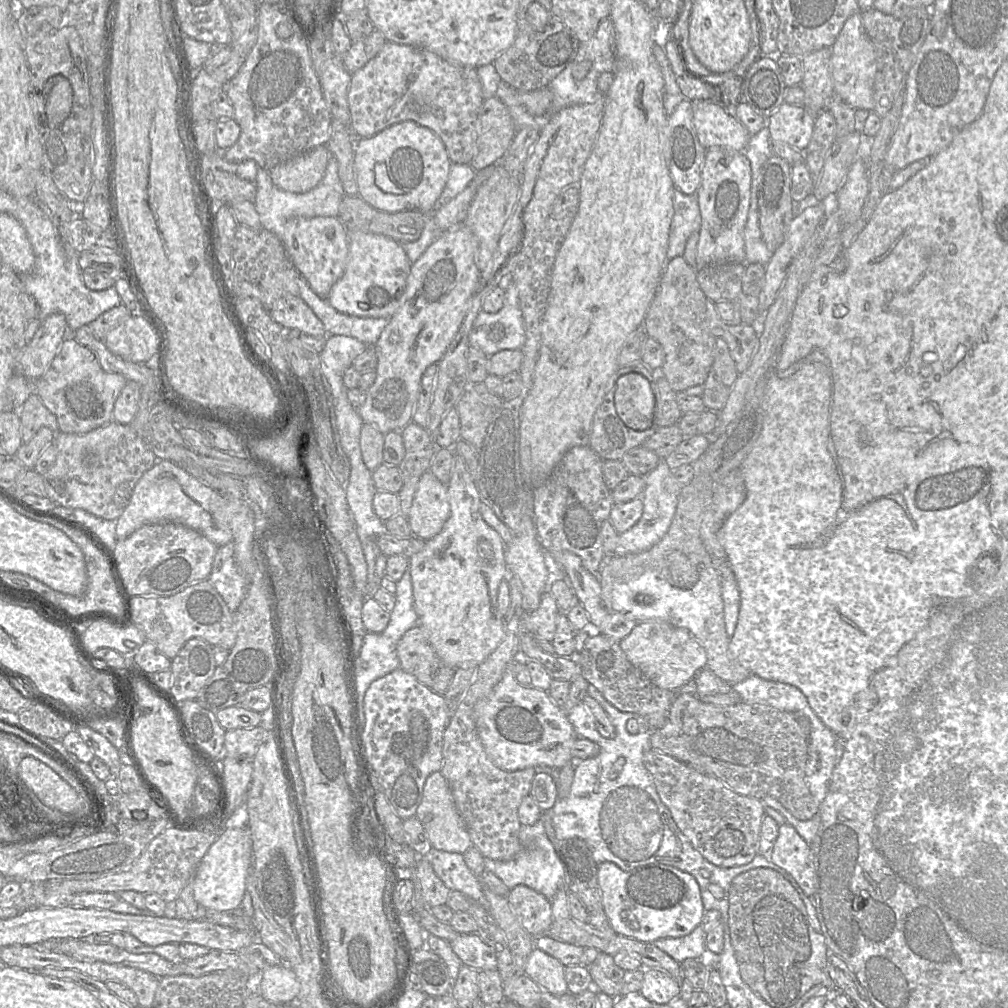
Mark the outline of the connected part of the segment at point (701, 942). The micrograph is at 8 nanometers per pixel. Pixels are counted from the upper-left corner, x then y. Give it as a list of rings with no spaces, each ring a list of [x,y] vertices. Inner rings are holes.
[[[699,925],[687,935],[658,939],[653,943],[679,963],[687,958],[700,958],[709,967],[716,967],[720,954],[712,953],[706,948],[706,935]]]

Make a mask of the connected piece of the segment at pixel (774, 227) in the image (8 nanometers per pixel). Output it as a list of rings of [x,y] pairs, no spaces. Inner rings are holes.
[[[773,155],[761,168],[759,223],[763,240],[772,253],[782,244],[787,224],[795,218],[791,212],[791,166],[784,159]]]

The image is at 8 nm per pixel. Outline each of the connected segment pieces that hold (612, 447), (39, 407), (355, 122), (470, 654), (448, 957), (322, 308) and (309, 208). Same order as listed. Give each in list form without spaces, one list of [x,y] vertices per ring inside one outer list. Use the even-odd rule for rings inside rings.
[[[640,361],[635,365],[619,367],[617,372],[610,379],[608,383],[608,391],[594,414],[588,442],[588,446],[593,449],[603,460],[621,460],[623,455],[628,450],[641,446],[645,440],[655,432],[656,428],[661,428],[653,426],[643,431],[629,428],[619,418],[614,405],[616,383],[621,376],[629,373],[639,373],[647,377],[649,380],[653,380],[653,372],[660,374],[659,370],[652,370]]]
[[[35,393],[30,395],[18,411],[22,442],[28,442],[42,427],[58,431],[56,416],[50,412]]]
[[[386,42],[377,56],[352,74],[348,92],[350,128],[358,137],[367,138],[399,122],[414,121],[439,136],[452,163],[470,164],[478,153],[479,113],[483,102],[476,68],[449,62],[422,48]]]
[[[455,455],[453,472],[447,486],[450,516],[442,531],[427,540],[420,552],[409,557],[408,569],[412,578],[418,624],[425,629],[437,655],[450,668],[476,668],[499,646],[505,636],[504,620],[498,610],[497,595],[499,585],[510,575],[505,560],[507,544],[483,519],[480,513],[482,501],[476,483],[459,455]]]
[[[429,934],[423,943],[422,950],[431,950],[437,954],[442,961],[423,960],[414,962],[414,959],[412,959],[412,964],[405,979],[405,987],[414,988],[415,984],[419,984],[419,989],[429,994],[429,996],[441,997],[443,995],[450,995],[455,984],[458,970],[464,965],[453,951],[450,941]]]
[[[301,275],[298,286],[300,297],[322,321],[328,335],[349,336],[374,345],[388,324],[389,318],[357,317],[337,311],[317,295]]]
[[[332,155],[328,158],[325,174],[321,182],[306,193],[292,193],[280,189],[272,182],[269,171],[259,168],[256,177],[257,193],[254,200],[261,226],[275,234],[281,241],[285,223],[292,218],[313,218],[319,216],[338,217],[342,199],[346,195],[338,175],[337,160]]]

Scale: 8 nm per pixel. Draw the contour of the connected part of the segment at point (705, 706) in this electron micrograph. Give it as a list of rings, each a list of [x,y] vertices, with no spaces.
[[[677,692],[666,721],[661,728],[651,731],[653,749],[670,755],[677,760],[698,767],[714,776],[732,791],[762,799],[772,796],[798,820],[810,820],[820,810],[805,782],[805,765],[808,750],[808,722],[799,715],[778,710],[764,704],[739,702],[718,706],[702,702],[695,693]]]

